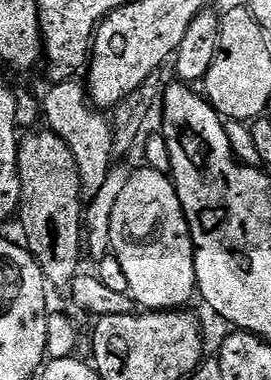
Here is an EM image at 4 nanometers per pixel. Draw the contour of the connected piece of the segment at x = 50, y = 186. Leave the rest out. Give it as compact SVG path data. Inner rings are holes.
M52 131L29 133L17 146L17 170L21 180L19 218L25 232L23 244L36 259L46 282L68 290L79 276L83 242L83 198L79 163L61 136Z

